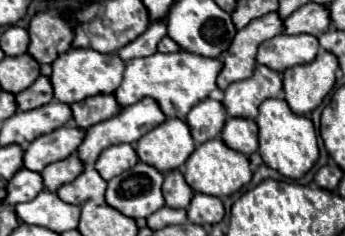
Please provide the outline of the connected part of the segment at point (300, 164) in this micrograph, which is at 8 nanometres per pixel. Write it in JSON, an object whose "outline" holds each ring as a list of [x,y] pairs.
{"outline":[[[270,98],[260,104],[260,114],[256,118],[256,124],[260,128],[260,148],[262,160],[266,166],[278,170],[286,178],[300,178],[304,176],[318,160],[318,138],[316,130],[310,118],[294,114],[288,108],[288,102],[282,98]]]}

